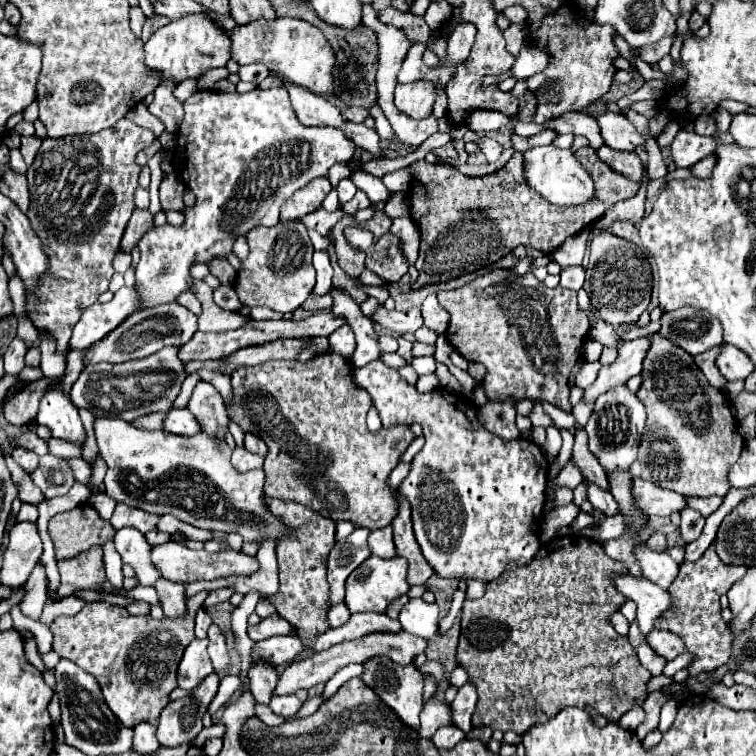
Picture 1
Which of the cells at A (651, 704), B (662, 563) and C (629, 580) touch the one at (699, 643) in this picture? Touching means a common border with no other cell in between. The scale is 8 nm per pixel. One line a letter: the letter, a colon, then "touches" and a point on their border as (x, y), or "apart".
A: apart
B: touches (674, 578)
C: touches (665, 609)

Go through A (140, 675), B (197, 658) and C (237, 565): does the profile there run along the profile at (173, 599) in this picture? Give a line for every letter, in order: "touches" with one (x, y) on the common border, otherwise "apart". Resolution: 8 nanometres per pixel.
A: touches (179, 618)
B: apart
C: touches (173, 581)

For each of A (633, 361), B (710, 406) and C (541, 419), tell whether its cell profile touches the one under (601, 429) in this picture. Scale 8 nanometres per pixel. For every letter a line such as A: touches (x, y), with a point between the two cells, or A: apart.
A: touches (608, 390)
B: touches (642, 432)
C: apart

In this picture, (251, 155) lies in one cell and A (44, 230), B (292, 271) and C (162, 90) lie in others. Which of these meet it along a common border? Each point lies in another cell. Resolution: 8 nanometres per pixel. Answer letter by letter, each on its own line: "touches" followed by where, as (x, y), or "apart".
A: touches (77, 321)
B: touches (262, 225)
C: touches (181, 117)

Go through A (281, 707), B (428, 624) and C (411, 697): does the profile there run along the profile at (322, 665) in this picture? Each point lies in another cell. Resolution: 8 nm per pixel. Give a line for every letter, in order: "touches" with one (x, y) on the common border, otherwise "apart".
A: touches (284, 694)
B: touches (415, 635)
C: touches (389, 658)

